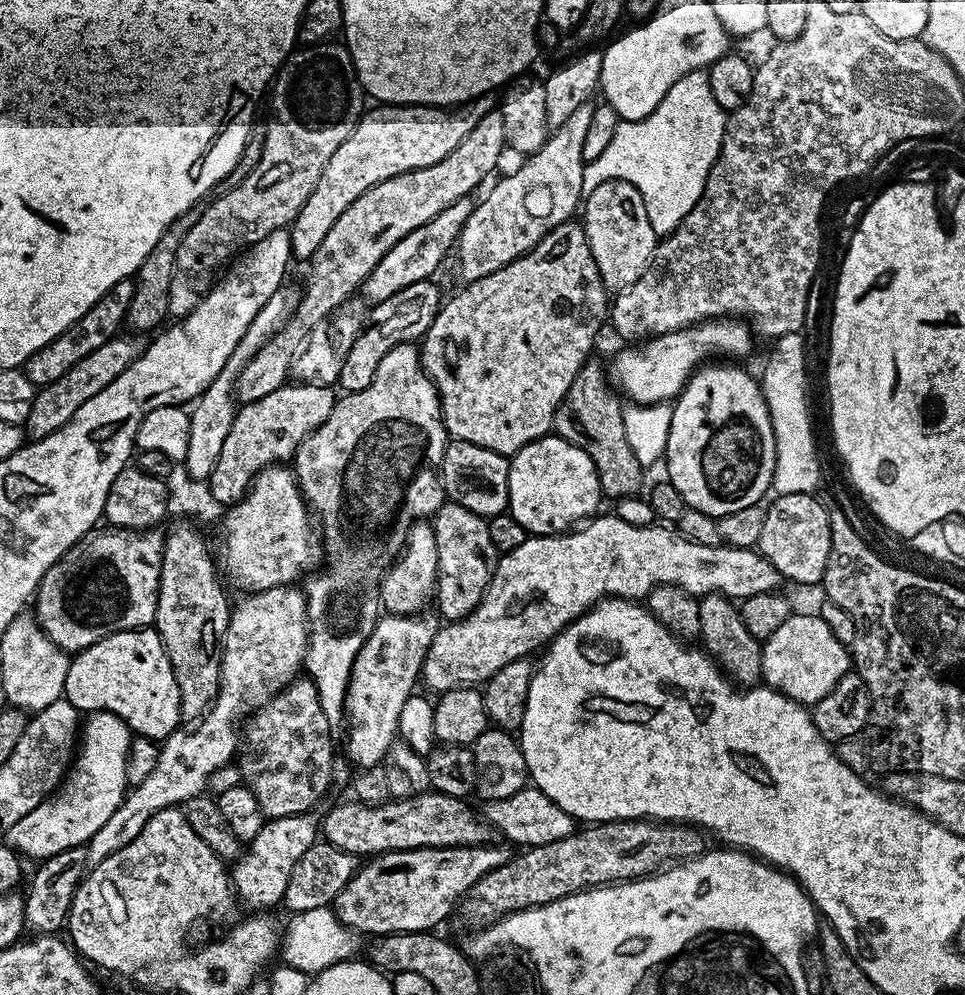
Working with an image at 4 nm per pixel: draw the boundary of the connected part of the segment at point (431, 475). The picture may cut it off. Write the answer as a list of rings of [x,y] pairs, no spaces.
[[[405,342],[396,344],[378,362],[378,370],[366,386],[366,390],[349,392],[341,395],[336,404],[330,410],[330,416],[326,418],[320,426],[314,429],[308,437],[296,447],[294,457],[294,475],[296,485],[300,489],[300,495],[304,497],[309,509],[320,519],[318,532],[324,535],[324,569],[316,572],[313,576],[303,577],[302,591],[304,593],[304,614],[308,621],[308,647],[304,654],[303,667],[308,668],[307,675],[314,682],[314,686],[320,695],[320,705],[328,719],[328,725],[334,730],[339,729],[345,723],[344,719],[344,699],[348,693],[348,683],[352,677],[352,667],[360,653],[360,647],[364,644],[366,633],[376,625],[378,617],[382,612],[382,605],[378,595],[380,581],[386,569],[397,559],[398,553],[406,542],[406,530],[411,528],[414,522],[423,521],[431,517],[438,511],[445,499],[444,489],[440,482],[438,471],[440,462],[444,458],[444,445],[446,443],[446,433],[444,423],[440,419],[440,398],[436,395],[436,388],[432,385],[432,380],[425,374],[420,366],[418,348],[415,343]]]

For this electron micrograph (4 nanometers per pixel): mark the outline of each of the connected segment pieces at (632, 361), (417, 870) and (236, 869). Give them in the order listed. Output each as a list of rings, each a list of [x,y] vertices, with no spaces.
[[[743,319],[705,320],[704,323],[694,324],[690,328],[679,328],[661,336],[650,336],[646,340],[639,341],[635,346],[624,346],[624,349],[613,358],[612,365],[607,365],[606,376],[614,385],[615,391],[625,397],[628,395],[632,404],[662,404],[679,396],[692,373],[705,362],[713,358],[746,355],[752,348],[752,336],[754,337],[753,329]]]
[[[493,842],[490,844],[475,844],[474,846],[466,846],[465,848],[411,848],[405,852],[385,852],[377,854],[367,861],[368,864],[359,869],[355,875],[352,875],[346,882],[346,886],[336,896],[334,901],[334,911],[341,924],[349,930],[360,932],[372,932],[371,934],[387,934],[389,932],[426,932],[435,929],[435,924],[440,924],[448,915],[453,915],[454,909],[459,905],[464,895],[472,888],[474,882],[478,878],[482,878],[490,872],[497,869],[498,866],[505,864],[508,861],[510,852],[509,849],[499,848],[499,843]]]
[[[315,811],[299,812],[293,816],[278,816],[269,819],[258,830],[258,834],[247,841],[238,859],[230,868],[230,883],[238,900],[248,910],[268,910],[279,905],[286,894],[286,882],[290,882],[290,870],[296,860],[306,854],[317,843],[322,830],[322,820]]]

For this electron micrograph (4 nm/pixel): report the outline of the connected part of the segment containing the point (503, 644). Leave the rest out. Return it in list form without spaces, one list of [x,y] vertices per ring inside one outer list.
[[[615,514],[597,515],[595,518],[589,519],[587,522],[581,523],[579,526],[573,527],[571,530],[551,536],[533,536],[529,535],[522,542],[522,546],[514,546],[514,550],[503,553],[499,557],[500,561],[494,564],[494,571],[488,577],[488,585],[484,588],[483,595],[480,597],[476,607],[469,612],[464,619],[453,620],[445,623],[443,626],[437,627],[431,646],[428,647],[428,653],[424,658],[422,667],[422,684],[428,688],[433,688],[433,693],[439,694],[448,692],[452,688],[463,688],[465,686],[483,685],[498,670],[502,670],[502,666],[506,666],[515,660],[525,659],[535,650],[539,644],[545,645],[547,642],[563,630],[567,624],[579,618],[583,612],[587,612],[589,608],[595,605],[597,600],[605,598],[619,598],[622,600],[639,601],[641,598],[647,597],[650,589],[658,584],[673,584],[682,590],[686,590],[694,597],[708,596],[712,592],[718,592],[722,596],[729,598],[743,598],[750,594],[758,594],[759,592],[771,592],[779,589],[782,584],[782,577],[778,574],[778,570],[774,570],[774,566],[770,566],[770,562],[759,551],[751,548],[730,548],[727,546],[702,546],[698,542],[690,542],[686,537],[680,535],[679,532],[668,526],[630,526],[630,522],[622,522],[622,518],[618,518]]]

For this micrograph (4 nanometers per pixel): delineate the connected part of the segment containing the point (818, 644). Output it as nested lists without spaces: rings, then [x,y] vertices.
[[[818,614],[812,616],[789,616],[774,634],[762,644],[762,680],[773,693],[787,696],[789,701],[811,706],[817,704],[842,677],[850,671],[850,652],[822,622]]]

